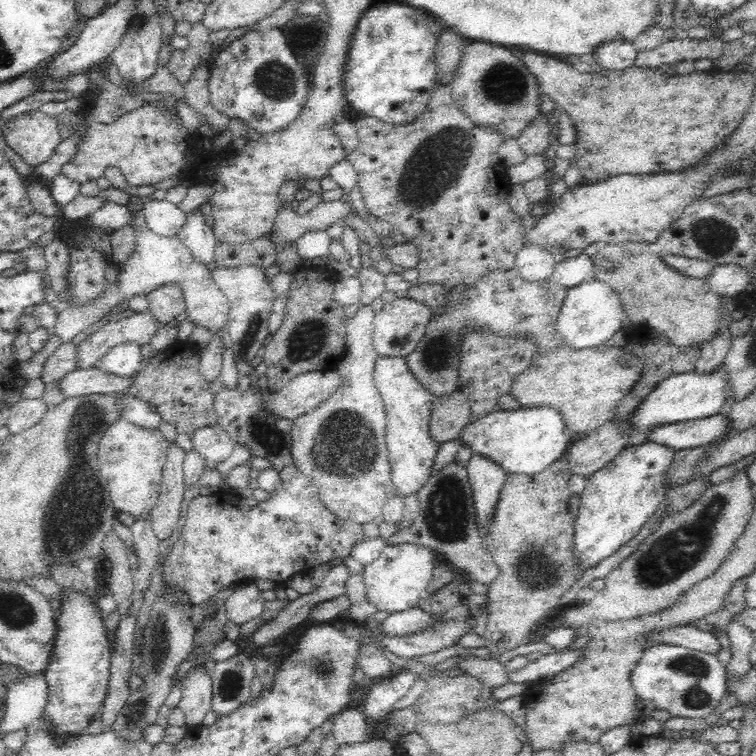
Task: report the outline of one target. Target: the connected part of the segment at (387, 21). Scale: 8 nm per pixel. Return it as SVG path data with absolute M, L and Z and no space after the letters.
M376 4L372 6L370 10L366 9L366 12L360 17L360 21L357 23L354 35L351 37L352 41L349 45L348 58L345 64L345 74L343 79L343 86L345 91L345 100L349 107L353 107L362 113L362 116L376 117L391 125L405 125L411 123L415 118L418 118L422 112L427 110L431 95L434 92L436 82L436 64L435 64L435 48L438 38L434 36L434 32L430 30L426 22L428 17L427 13L421 9L417 9L412 6L400 6L400 4Z

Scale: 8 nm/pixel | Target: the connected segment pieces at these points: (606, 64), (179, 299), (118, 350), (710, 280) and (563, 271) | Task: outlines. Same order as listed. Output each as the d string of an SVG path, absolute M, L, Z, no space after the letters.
M612 41L600 44L593 56L601 69L625 70L635 64L638 54L632 41Z
M164 284L147 294L148 310L159 326L168 324L185 312L185 302L179 284Z
M124 343L111 348L94 364L101 371L122 377L134 377L143 360L138 343Z
M734 263L714 266L712 274L704 278L708 287L722 297L733 297L744 291L748 284L754 283L754 280L754 275L750 271Z
M583 251L577 256L564 258L563 261L556 263L550 280L571 289L594 278L594 267L593 260Z

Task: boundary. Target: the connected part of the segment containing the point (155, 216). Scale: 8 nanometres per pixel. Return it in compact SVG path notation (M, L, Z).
M146 199L141 211L149 229L166 237L176 235L187 219L187 213L166 199Z

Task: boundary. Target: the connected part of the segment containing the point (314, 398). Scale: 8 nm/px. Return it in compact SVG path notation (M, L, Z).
M340 369L304 372L295 376L280 390L268 390L262 396L262 407L276 417L294 420L318 408L340 388Z

